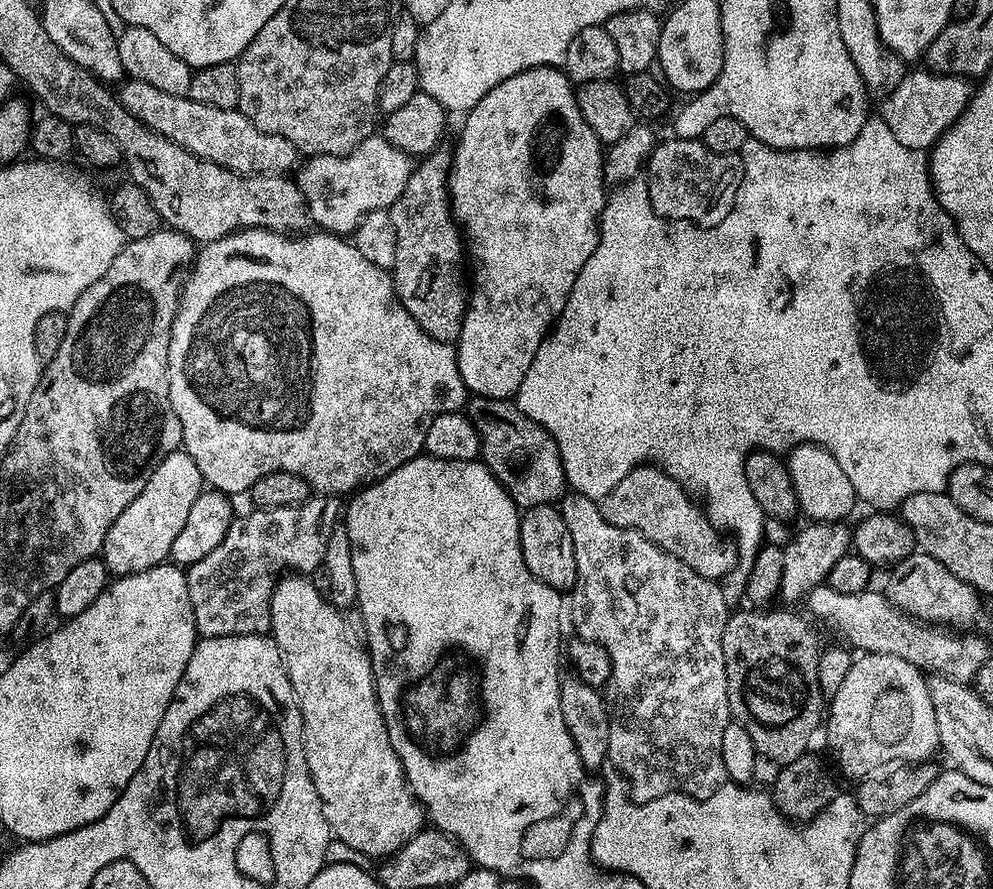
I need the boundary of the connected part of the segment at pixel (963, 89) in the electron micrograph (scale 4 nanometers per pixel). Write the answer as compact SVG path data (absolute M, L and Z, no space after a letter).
M931 70L923 71L905 71L902 82L898 82L898 86L894 86L894 90L883 97L881 104L884 105L881 106L878 116L886 122L886 126L890 126L894 138L898 138L902 146L928 150L968 109L974 88L963 76L941 76L940 73Z

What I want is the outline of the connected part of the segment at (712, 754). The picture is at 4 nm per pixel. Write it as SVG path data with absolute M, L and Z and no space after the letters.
M587 494L565 495L563 499L559 501L558 507L562 514L562 518L566 522L566 530L570 530L570 538L572 539L572 545L574 546L576 584L571 588L570 596L572 596L572 624L576 627L575 635L582 640L598 642L598 646L602 646L606 650L606 654L610 654L610 666L612 667L612 673L610 674L607 684L605 684L602 689L602 695L604 698L604 704L608 708L608 721L610 722L610 746L608 747L608 760L610 761L611 767L617 768L619 772L628 779L628 788L632 792L632 799L638 804L641 804L642 802L650 802L654 798L662 798L671 792L681 792L687 796L692 796L696 800L704 800L708 796L712 796L729 779L726 765L722 760L722 734L725 733L726 726L730 721L730 713L728 711L728 683L726 682L726 662L724 661L724 655L722 654L722 634L726 630L726 622L730 615L730 605L728 605L724 600L723 587L721 587L721 585L715 580L702 578L702 574L694 574L694 570L690 570L690 566L686 566L678 558L674 558L670 554L666 554L666 550L662 550L659 546L657 546L657 544L650 542L642 534L638 534L634 530L623 528L622 526L607 524L600 513L599 503L589 498Z

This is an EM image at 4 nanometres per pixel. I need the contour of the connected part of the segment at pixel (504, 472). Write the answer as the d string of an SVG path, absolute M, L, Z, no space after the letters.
M472 396L466 404L466 415L474 430L480 436L480 456L482 462L498 478L498 482L510 494L516 507L523 510L542 506L555 505L565 495L566 481L562 470L562 458L558 454L558 446L554 438L538 422L526 418L522 410L511 399L488 400L485 396Z

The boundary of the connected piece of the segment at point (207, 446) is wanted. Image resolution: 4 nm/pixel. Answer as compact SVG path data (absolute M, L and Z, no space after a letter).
M241 228L239 232L218 238L215 244L205 244L199 249L194 271L180 293L180 305L170 330L168 385L174 414L178 414L178 422L182 422L183 451L194 458L194 466L198 466L205 485L225 494L247 493L262 474L275 472L298 474L316 494L340 498L343 492L355 493L421 455L430 422L434 422L438 414L461 411L470 396L458 374L455 347L426 335L400 305L391 275L367 260L355 243L323 230L285 234L271 232L269 228Z

